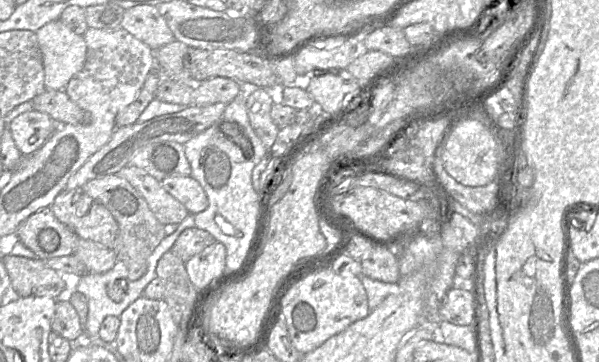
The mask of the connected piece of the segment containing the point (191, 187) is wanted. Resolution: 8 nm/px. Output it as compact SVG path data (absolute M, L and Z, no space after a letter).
M170 176L160 182L169 194L186 207L189 213L198 214L208 207L207 195L193 177Z

